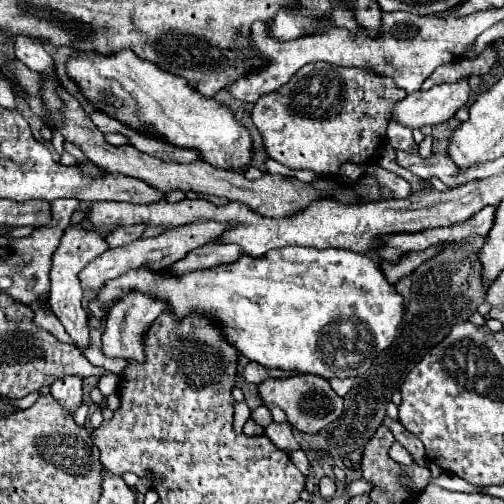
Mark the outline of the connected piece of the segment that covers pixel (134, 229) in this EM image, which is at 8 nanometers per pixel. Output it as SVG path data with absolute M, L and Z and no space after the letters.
M127 226L127 228L115 228L111 234L107 234L105 242L109 244L109 248L127 246L127 244L135 242L137 238L141 238L143 230L145 230L143 226Z

